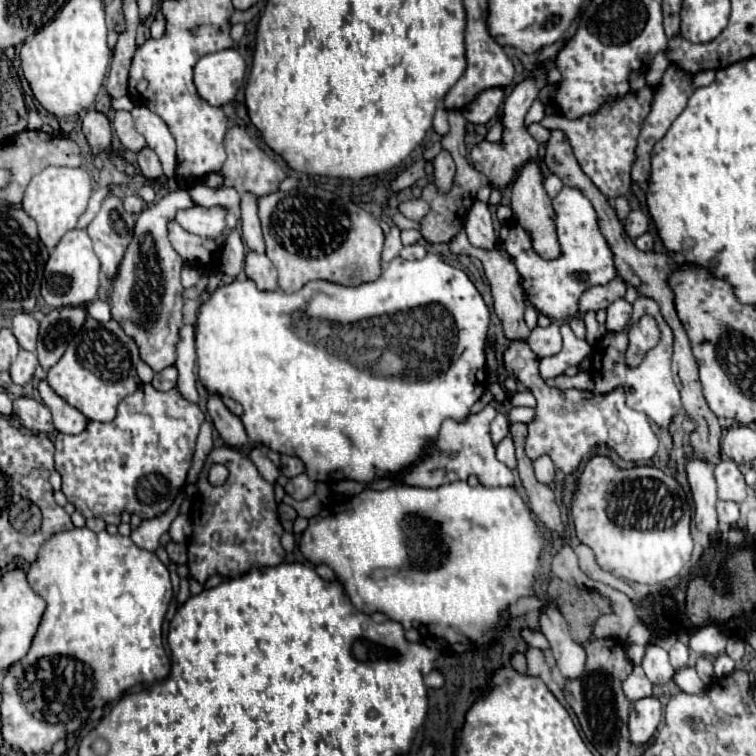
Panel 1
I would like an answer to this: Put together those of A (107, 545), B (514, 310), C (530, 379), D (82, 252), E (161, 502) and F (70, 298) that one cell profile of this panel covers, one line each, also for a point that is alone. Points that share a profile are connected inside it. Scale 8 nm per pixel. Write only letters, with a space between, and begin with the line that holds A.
A
B
C
D F
E

